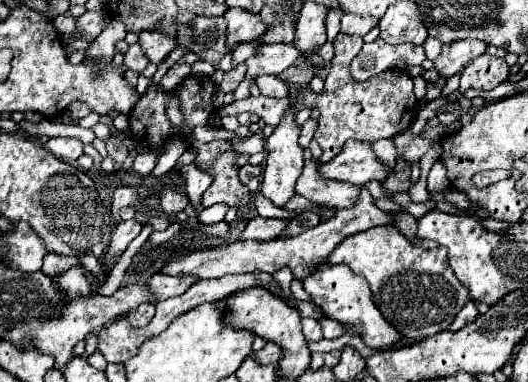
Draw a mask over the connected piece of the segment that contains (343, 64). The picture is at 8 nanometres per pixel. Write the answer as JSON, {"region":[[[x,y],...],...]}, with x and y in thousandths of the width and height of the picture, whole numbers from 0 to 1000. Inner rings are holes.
{"region":[[[642,86],[631,107],[634,118],[634,149],[631,149],[631,175],[616,207],[616,228],[608,243],[597,243],[589,228],[578,228],[563,243],[559,264],[551,259],[517,259],[517,254],[468,254],[456,264],[441,264],[434,275],[419,275],[411,296],[422,301],[453,301],[460,291],[483,296],[491,312],[498,312],[506,327],[528,327],[536,301],[544,291],[570,291],[570,285],[604,285],[604,312],[600,312],[600,338],[597,338],[597,364],[612,390],[612,406],[604,421],[619,421],[631,406],[638,406],[657,364],[676,364],[676,369],[710,369],[722,359],[744,359],[748,348],[771,338],[782,317],[778,291],[790,285],[790,254],[782,243],[782,207],[771,186],[752,186],[737,181],[725,186],[688,217],[669,212],[661,191],[661,165],[680,139],[689,115],[688,99],[672,92]]]}

